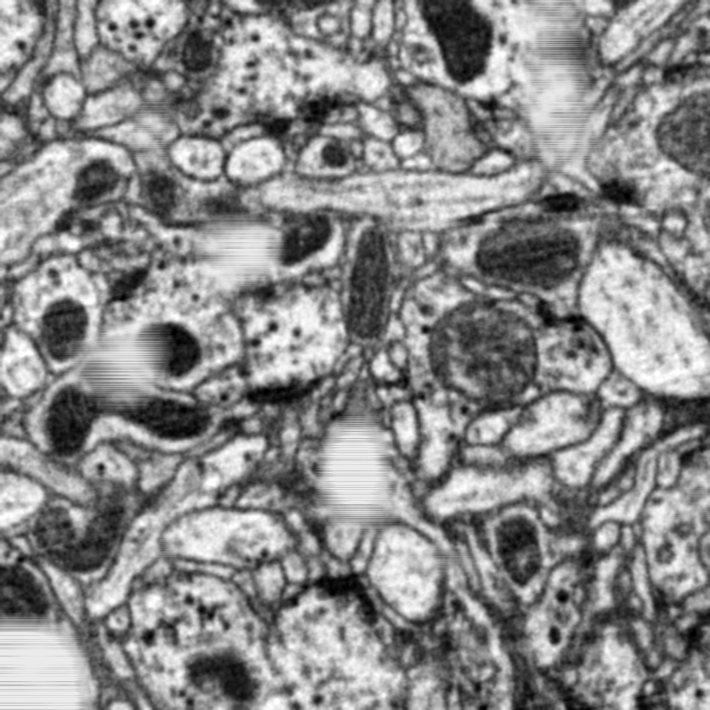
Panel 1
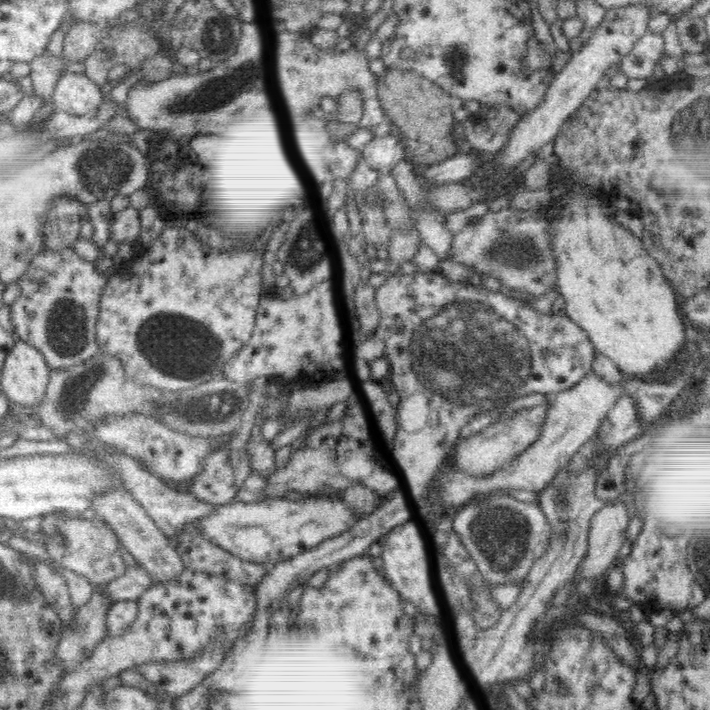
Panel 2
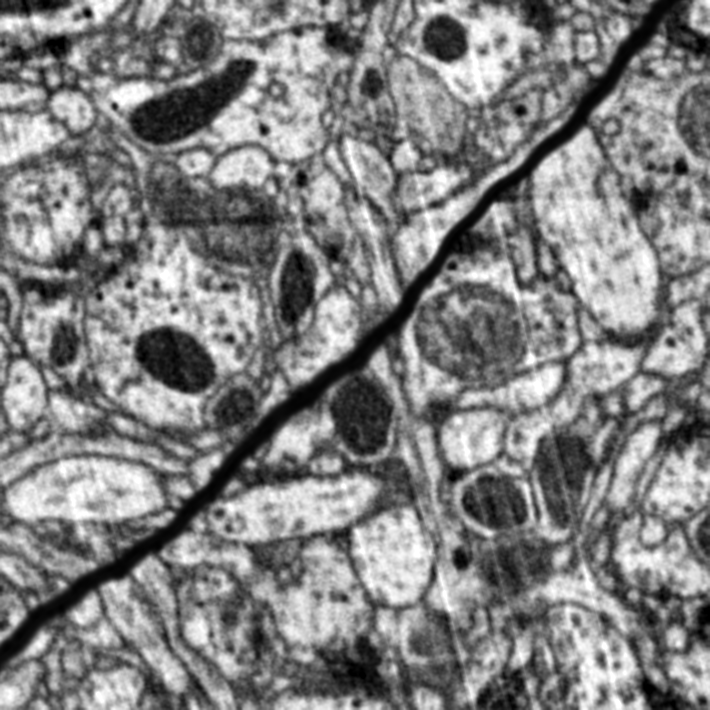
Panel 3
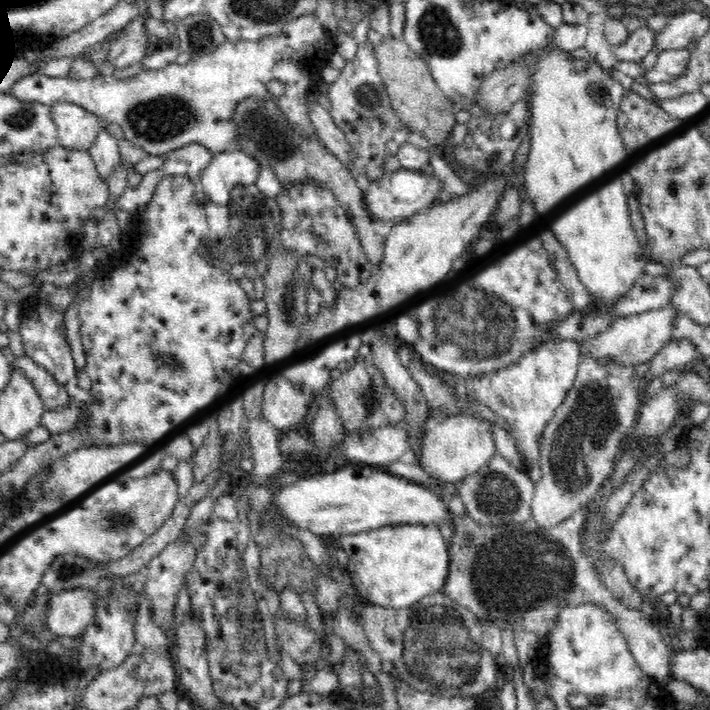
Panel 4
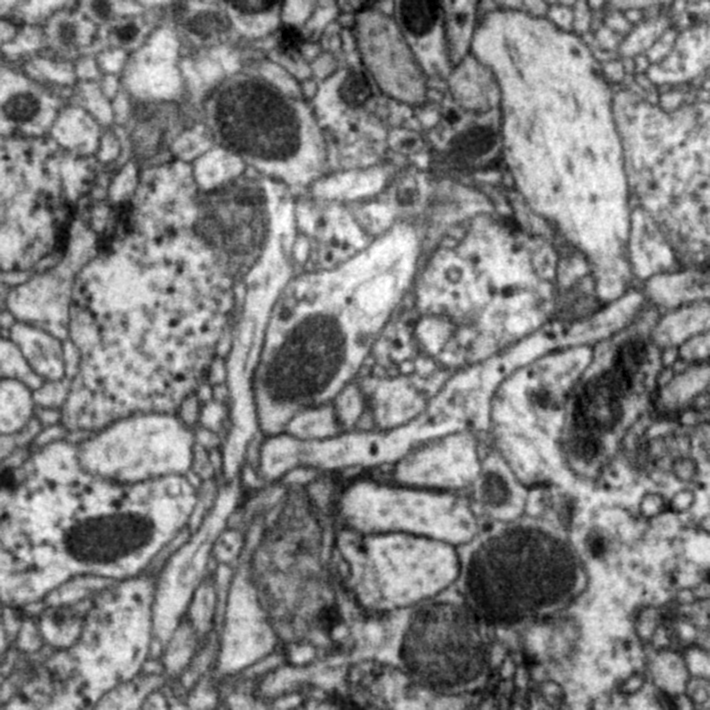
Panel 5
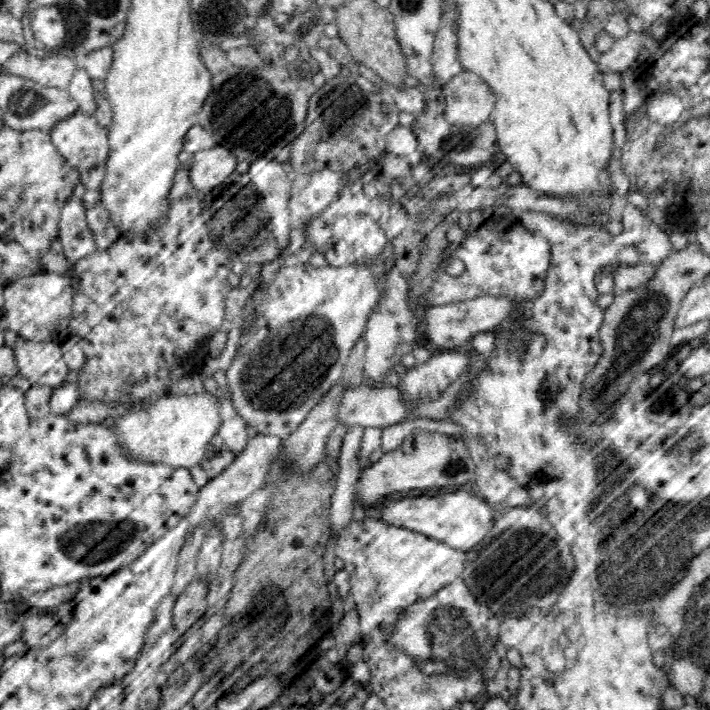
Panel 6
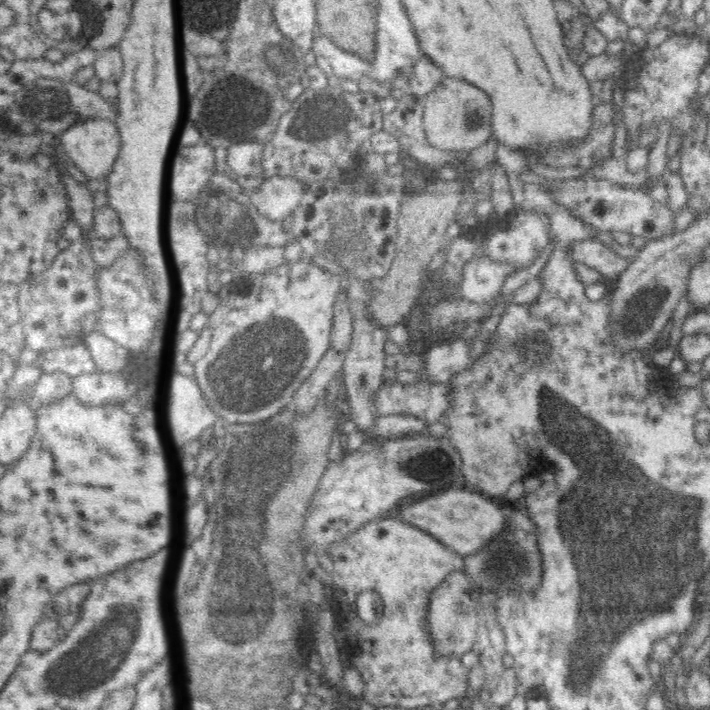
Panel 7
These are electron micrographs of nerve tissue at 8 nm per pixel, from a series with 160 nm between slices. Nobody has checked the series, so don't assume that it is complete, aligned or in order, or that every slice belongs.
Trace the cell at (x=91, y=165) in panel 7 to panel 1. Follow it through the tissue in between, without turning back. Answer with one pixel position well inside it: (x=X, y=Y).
(x=65, y=96)

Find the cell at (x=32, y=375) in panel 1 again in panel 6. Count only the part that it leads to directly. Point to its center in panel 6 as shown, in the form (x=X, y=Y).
(x=9, y=421)

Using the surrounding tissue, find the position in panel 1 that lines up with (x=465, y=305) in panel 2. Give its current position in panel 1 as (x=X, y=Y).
(x=481, y=300)

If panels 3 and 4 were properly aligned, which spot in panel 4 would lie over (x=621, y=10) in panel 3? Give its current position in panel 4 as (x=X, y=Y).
(x=612, y=3)

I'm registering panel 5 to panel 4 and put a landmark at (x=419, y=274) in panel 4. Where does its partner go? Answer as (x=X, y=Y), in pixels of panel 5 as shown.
(x=406, y=255)

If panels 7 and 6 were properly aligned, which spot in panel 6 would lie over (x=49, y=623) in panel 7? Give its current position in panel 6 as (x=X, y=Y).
(x=28, y=623)

